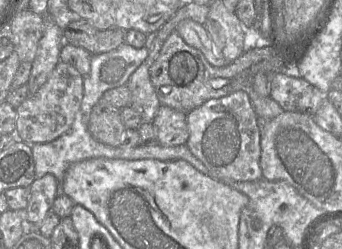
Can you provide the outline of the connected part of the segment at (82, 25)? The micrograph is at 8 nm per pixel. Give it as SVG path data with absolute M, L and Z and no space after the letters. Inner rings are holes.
M83 19L71 22L63 31L64 43L82 47L92 55L112 51L126 40L123 29L99 30Z

